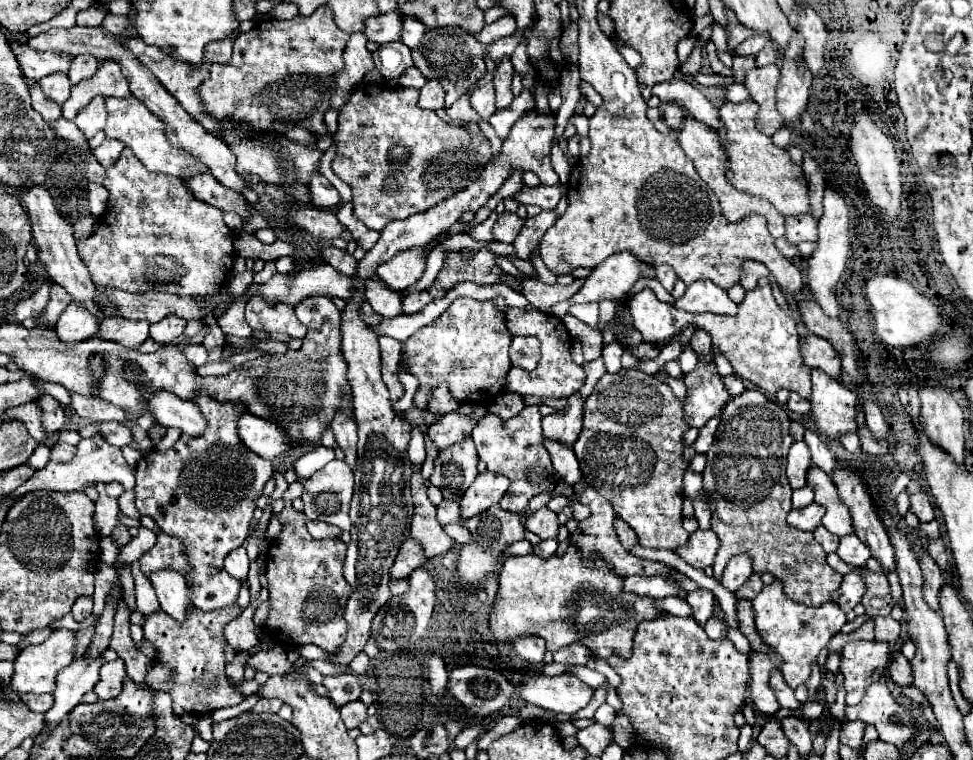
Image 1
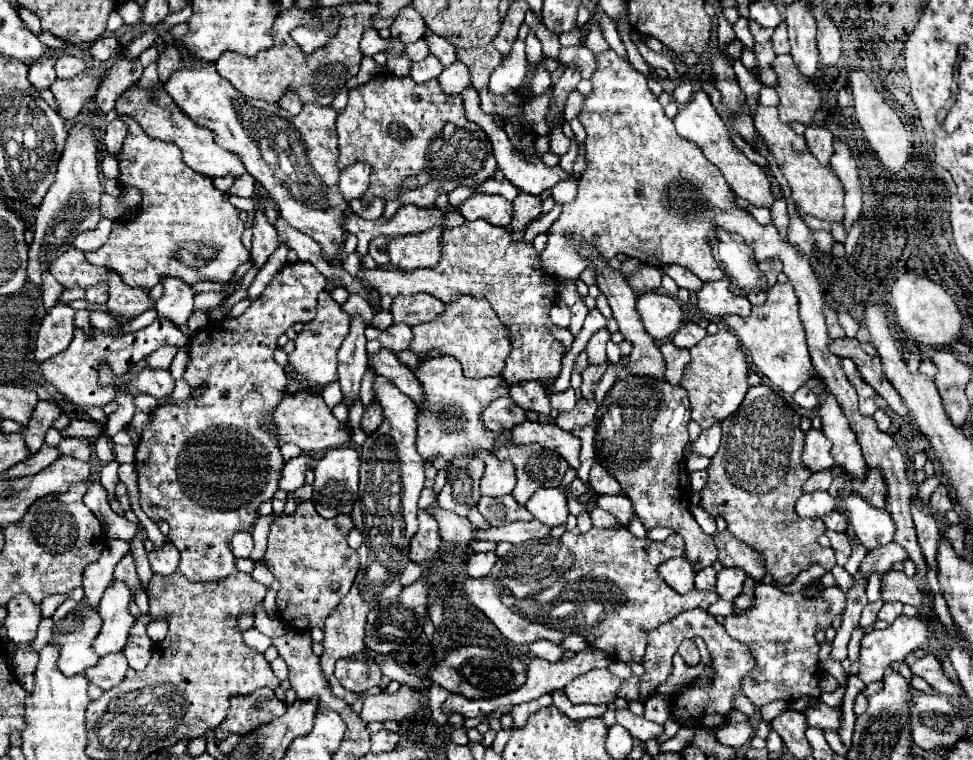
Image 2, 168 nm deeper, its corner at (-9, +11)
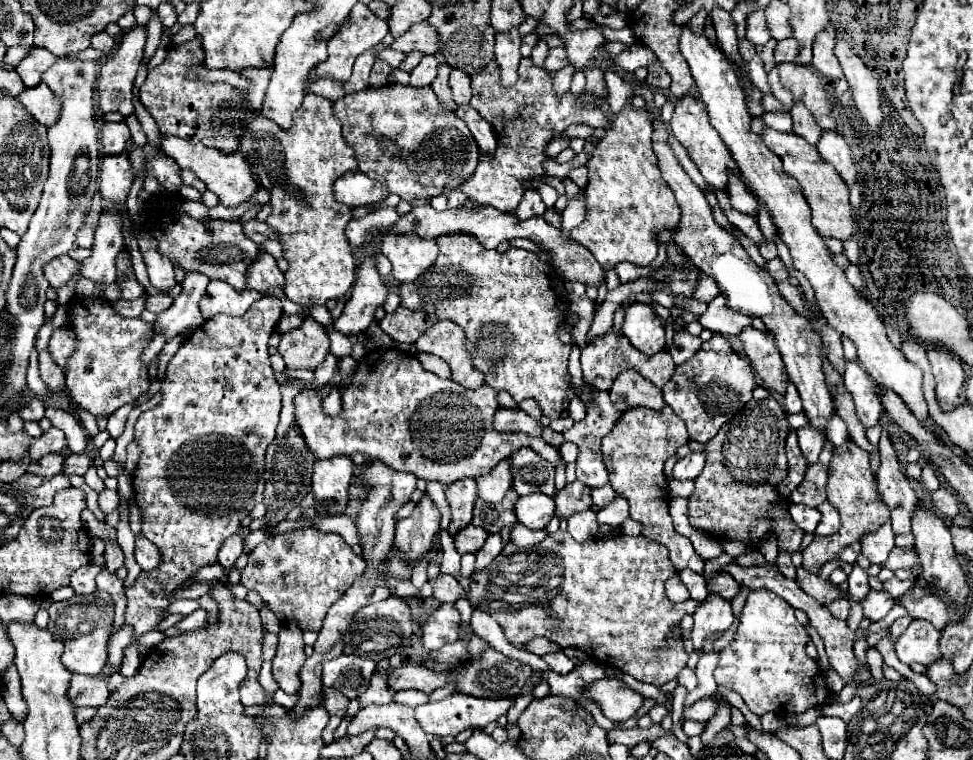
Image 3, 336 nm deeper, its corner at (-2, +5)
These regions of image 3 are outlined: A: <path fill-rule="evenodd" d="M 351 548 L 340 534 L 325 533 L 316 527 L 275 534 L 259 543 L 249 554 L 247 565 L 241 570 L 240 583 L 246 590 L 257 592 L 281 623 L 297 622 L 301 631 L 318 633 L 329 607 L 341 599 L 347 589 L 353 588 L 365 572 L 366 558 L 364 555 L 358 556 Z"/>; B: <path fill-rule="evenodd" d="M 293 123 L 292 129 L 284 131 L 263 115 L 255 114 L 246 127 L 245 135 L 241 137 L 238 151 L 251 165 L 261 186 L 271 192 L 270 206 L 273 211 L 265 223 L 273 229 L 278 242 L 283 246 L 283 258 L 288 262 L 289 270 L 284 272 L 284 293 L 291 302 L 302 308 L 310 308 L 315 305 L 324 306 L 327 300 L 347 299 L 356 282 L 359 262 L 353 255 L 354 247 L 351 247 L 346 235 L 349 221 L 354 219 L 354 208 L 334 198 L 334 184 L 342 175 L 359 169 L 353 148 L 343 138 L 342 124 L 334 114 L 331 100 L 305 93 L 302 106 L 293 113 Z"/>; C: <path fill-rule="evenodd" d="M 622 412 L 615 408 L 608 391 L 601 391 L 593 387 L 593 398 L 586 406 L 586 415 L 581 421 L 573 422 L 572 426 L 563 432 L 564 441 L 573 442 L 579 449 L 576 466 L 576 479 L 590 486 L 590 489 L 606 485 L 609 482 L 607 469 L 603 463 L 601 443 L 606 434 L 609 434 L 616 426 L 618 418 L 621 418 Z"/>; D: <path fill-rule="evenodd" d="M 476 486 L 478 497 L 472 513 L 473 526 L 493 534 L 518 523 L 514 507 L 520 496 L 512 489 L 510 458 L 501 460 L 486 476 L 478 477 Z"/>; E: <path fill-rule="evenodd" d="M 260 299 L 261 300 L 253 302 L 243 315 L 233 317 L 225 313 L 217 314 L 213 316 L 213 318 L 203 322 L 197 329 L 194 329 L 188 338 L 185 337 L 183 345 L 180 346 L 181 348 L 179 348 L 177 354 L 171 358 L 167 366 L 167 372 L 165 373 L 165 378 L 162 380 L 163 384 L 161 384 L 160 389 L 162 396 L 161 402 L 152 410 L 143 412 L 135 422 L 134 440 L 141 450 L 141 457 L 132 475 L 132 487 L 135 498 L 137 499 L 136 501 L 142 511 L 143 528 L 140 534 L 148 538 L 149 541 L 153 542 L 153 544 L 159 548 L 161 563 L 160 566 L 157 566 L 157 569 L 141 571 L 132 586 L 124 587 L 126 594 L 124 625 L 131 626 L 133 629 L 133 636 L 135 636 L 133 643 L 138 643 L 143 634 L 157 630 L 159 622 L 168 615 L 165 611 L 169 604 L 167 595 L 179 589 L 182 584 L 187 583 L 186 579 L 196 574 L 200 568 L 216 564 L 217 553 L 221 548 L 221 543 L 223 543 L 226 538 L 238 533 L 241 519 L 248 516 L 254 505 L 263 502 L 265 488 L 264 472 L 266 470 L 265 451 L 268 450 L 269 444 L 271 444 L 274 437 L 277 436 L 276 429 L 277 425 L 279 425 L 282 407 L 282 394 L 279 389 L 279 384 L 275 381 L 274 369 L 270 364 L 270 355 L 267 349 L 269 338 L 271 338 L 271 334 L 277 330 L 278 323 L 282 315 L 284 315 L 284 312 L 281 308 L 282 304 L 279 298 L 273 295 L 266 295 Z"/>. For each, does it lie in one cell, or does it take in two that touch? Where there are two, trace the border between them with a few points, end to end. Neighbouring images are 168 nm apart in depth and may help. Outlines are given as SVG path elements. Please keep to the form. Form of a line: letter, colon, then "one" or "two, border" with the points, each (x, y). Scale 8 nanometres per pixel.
A: one
B: one
C: one
D: two, border (511, 489), (504, 494), (500, 502), (490, 503), (478, 497)
E: one

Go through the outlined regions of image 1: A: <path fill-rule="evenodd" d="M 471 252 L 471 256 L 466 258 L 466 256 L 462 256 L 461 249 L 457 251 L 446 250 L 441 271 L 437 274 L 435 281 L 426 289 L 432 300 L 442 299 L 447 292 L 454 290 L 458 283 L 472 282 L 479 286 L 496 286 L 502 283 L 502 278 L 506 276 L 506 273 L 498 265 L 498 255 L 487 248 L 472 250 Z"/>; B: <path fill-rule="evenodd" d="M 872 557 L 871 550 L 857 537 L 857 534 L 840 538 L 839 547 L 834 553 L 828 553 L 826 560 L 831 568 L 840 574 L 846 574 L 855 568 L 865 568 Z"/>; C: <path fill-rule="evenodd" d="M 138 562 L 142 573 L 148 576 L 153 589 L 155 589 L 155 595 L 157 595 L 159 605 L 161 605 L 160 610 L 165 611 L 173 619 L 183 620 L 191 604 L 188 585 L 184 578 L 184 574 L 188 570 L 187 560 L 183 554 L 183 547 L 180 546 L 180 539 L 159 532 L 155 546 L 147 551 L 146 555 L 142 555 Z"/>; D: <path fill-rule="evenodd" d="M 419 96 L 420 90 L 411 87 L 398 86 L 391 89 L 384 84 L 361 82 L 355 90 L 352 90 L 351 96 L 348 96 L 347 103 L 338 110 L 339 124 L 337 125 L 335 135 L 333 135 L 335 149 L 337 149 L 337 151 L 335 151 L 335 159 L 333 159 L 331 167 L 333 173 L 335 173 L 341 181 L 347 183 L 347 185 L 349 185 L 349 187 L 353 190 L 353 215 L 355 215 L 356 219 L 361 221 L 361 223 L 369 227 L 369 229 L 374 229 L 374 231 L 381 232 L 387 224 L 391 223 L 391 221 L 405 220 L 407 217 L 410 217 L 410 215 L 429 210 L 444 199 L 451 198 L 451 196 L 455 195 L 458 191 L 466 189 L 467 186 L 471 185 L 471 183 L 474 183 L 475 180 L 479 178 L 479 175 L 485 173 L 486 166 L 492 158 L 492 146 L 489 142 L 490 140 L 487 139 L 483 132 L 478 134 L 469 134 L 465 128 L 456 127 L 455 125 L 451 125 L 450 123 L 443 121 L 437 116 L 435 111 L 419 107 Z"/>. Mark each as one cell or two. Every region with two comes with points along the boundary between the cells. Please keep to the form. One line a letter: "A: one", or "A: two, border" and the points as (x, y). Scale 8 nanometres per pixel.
A: one
B: two, border (836, 552), (841, 559), (855, 567)
C: two, border (183, 574), (170, 567), (164, 567), (147, 575)
D: one

